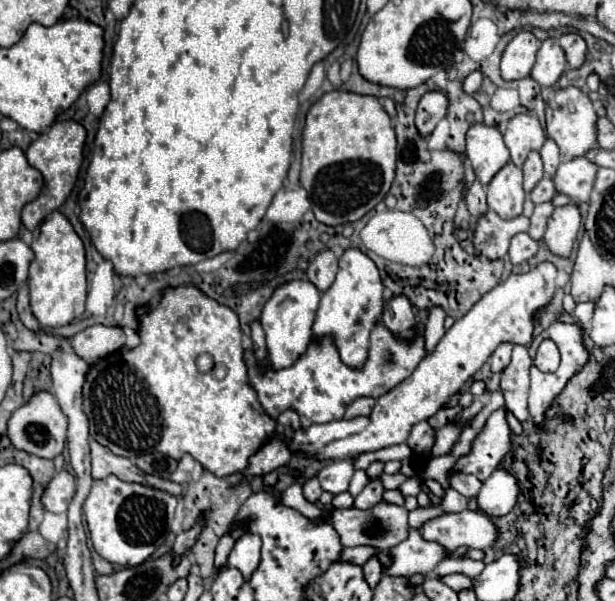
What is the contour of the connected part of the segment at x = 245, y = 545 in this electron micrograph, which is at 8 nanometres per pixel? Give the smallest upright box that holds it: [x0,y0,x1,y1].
[227,534,261,578]

